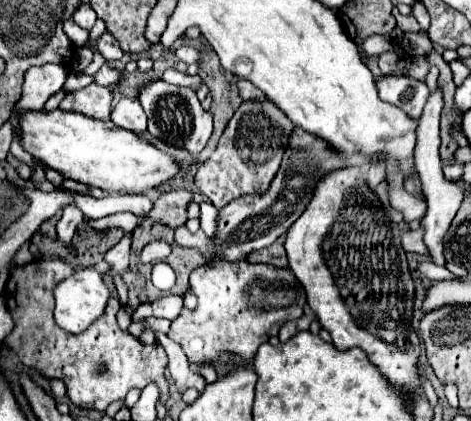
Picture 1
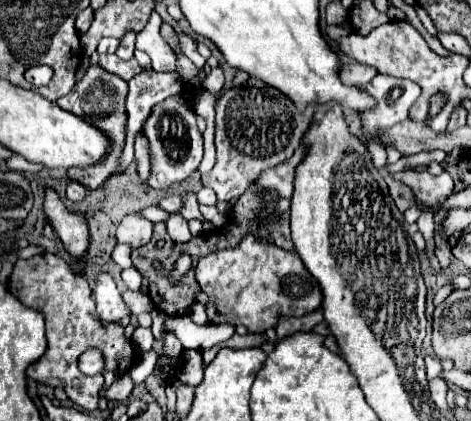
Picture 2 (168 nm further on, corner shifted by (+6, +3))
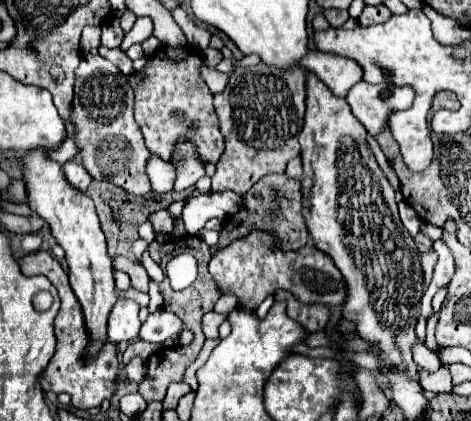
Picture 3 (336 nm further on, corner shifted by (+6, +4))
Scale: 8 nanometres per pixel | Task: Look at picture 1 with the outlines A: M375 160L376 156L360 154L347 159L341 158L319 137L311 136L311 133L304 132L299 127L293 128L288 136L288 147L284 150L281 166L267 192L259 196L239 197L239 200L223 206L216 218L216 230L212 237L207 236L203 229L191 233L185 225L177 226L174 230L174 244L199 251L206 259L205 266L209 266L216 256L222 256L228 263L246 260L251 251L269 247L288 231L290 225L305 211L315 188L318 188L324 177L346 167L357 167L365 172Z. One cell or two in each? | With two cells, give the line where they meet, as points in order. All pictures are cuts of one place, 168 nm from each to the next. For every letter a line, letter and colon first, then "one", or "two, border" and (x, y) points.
A: one

